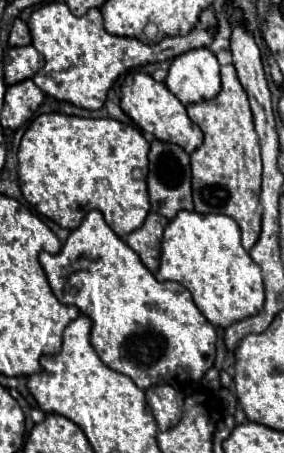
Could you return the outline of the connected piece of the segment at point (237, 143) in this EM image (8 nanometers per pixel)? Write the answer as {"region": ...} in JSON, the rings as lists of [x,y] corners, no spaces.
{"region":[[[231,64],[221,66],[221,92],[217,98],[191,104],[189,118],[203,130],[203,144],[191,154],[191,186],[195,212],[225,214],[241,228],[243,248],[251,250],[261,234],[261,154],[253,128],[247,94]]]}

